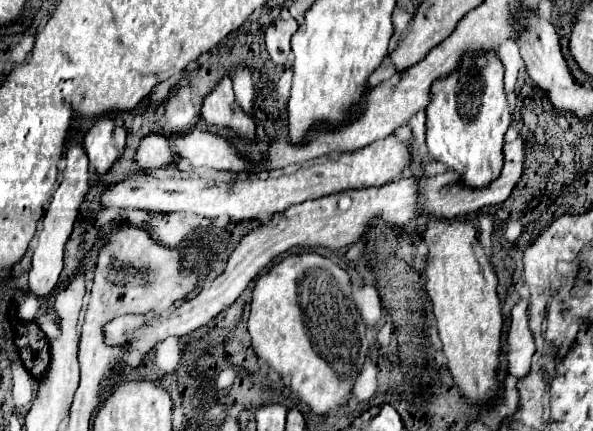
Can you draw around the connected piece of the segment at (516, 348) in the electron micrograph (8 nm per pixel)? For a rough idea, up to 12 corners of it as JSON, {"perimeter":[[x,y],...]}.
{"perimeter":[[528,301],[512,309],[508,331],[508,371],[530,373],[536,353],[528,321]]}

